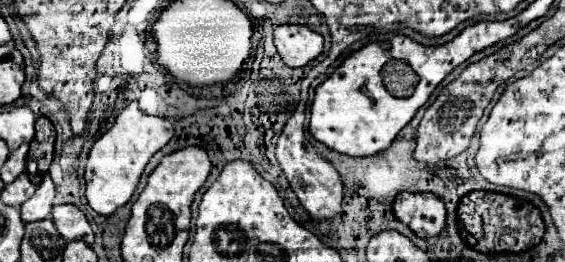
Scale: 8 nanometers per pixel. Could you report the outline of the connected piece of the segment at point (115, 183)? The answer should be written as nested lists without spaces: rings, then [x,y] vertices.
[[[131,102],[115,120],[115,124],[93,144],[87,166],[85,166],[85,180],[87,190],[85,198],[87,204],[103,216],[113,214],[119,206],[129,202],[133,196],[139,178],[149,164],[151,156],[159,152],[169,140],[173,138],[173,124],[161,116],[149,116],[139,110],[137,102]]]

